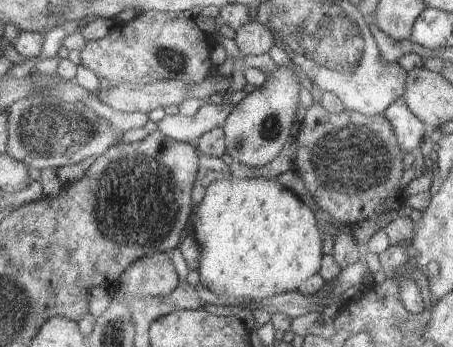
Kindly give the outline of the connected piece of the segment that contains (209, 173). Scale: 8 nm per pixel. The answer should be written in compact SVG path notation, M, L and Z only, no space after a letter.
M198 153L198 170L191 188L193 205L200 204L208 185L211 185L214 181L221 181L230 177L229 167L218 156Z

